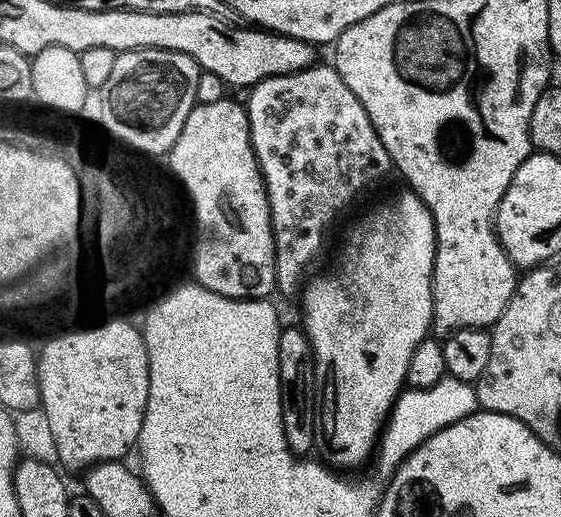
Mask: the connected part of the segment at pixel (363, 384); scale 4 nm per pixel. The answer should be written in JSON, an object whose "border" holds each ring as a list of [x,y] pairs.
{"border":[[[405,192],[397,196],[393,202],[372,210],[352,231],[348,234],[348,247],[340,258],[333,274],[324,274],[307,283],[302,290],[304,298],[304,322],[302,329],[308,335],[312,351],[314,352],[314,364],[316,365],[316,389],[318,391],[318,450],[321,450],[323,461],[329,467],[339,468],[348,472],[351,466],[360,466],[364,461],[373,457],[379,443],[388,415],[392,413],[392,405],[400,391],[405,389],[408,381],[408,369],[410,368],[410,356],[414,356],[414,348],[422,344],[422,340],[429,337],[432,330],[432,269],[434,268],[434,256],[436,255],[436,229],[432,214],[426,208],[422,199],[414,193]]]}

